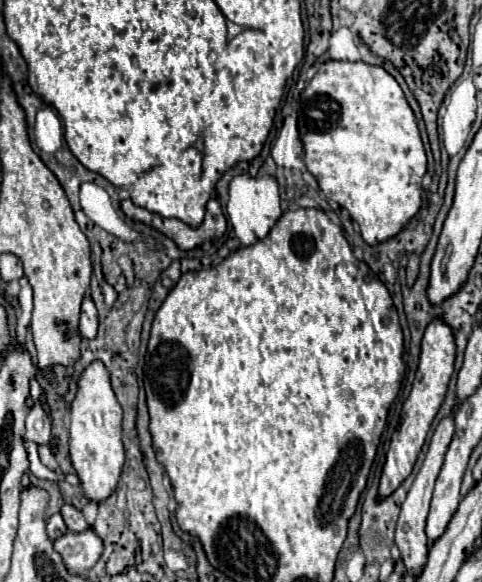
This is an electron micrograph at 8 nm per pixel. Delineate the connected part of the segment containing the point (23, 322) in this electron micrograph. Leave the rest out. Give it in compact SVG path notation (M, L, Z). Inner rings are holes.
M25 276L19 280L19 284L21 284L21 292L19 292L21 316L19 316L19 324L17 324L17 342L19 342L19 348L23 348L27 326L29 326L29 320L31 320L31 310L33 310L33 296L31 296L31 286L27 284Z

